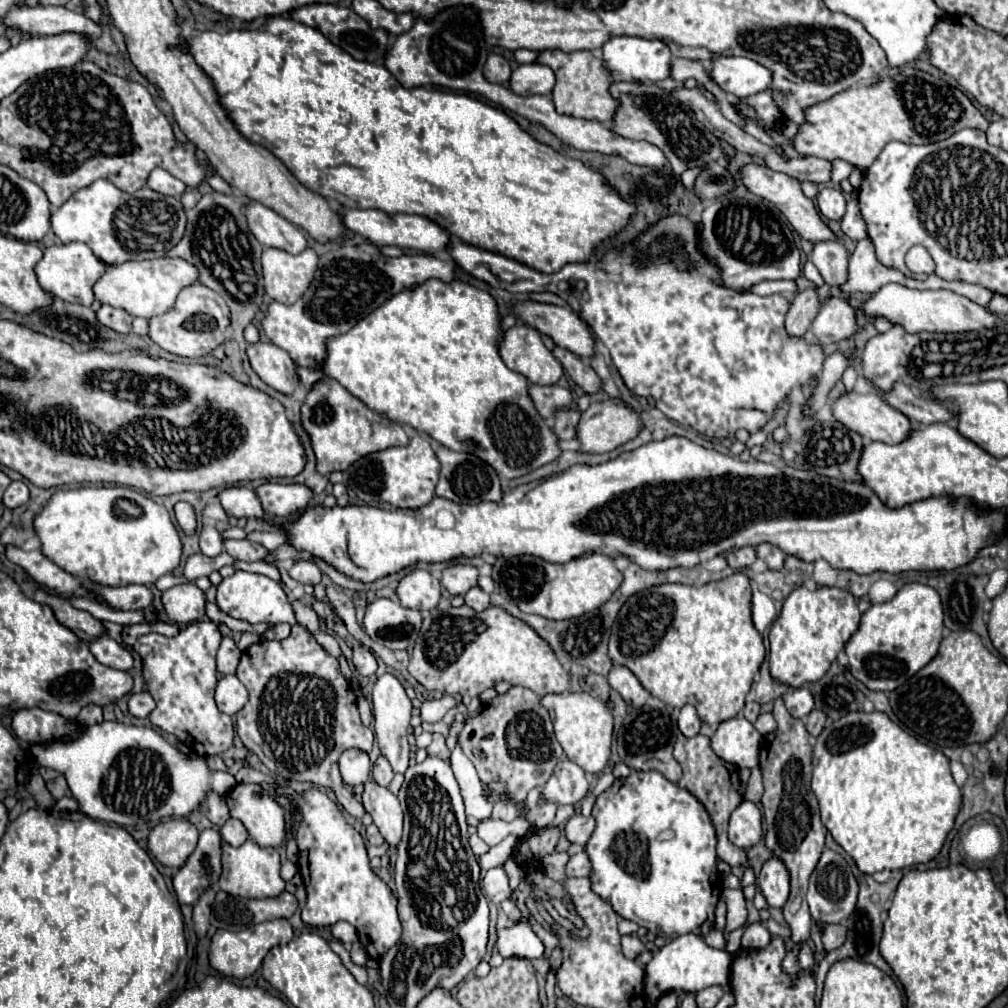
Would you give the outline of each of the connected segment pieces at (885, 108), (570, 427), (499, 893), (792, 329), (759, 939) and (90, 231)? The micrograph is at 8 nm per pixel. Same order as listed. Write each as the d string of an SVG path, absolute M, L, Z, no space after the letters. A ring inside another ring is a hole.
M906 64L890 68L874 84L848 88L824 102L808 106L792 144L802 156L846 160L860 170L866 170L892 140L906 144L932 144L962 128L986 130L988 120L958 88Z
M576 408L554 412L554 428L552 430L558 436L558 440L572 440L576 436L578 418L580 418L580 412Z
M496 866L486 872L486 876L482 878L482 888L494 904L500 904L502 900L508 900L512 896L510 880L508 880L508 874L504 872L502 866Z
M814 288L804 290L802 294L798 294L792 300L790 310L786 314L786 332L788 332L788 336L800 338L800 336L806 334L812 318L816 316L816 306L820 306L820 300L818 300Z
M754 922L750 924L746 930L744 930L744 936L742 936L742 948L746 950L758 950L758 948L764 948L768 942L770 942L770 932L764 928L762 922Z
M96 180L92 186L78 190L64 206L60 206L52 214L52 230L64 244L84 242L90 246L94 256L106 264L162 258L168 254L168 250L172 250L172 246L180 242L180 238L184 236L184 228L186 228L186 214L178 196L164 196L160 192L150 190L148 186L136 192L124 192L108 180Z

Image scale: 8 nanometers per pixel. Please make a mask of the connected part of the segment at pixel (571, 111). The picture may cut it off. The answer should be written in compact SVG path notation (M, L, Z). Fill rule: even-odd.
M544 50L538 54L536 62L552 68L552 72L556 74L552 98L554 98L558 114L568 114L574 118L586 118L586 120L598 120L598 122L610 122L612 114L616 112L616 102L608 94L608 70L604 70L604 64L600 62L600 58L596 58L588 50L580 50L580 52Z

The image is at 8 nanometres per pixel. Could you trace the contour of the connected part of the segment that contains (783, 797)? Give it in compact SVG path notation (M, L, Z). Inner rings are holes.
M782 698L774 702L774 720L778 724L776 732L764 738L764 746L760 748L760 768L764 776L764 820L766 820L766 836L764 844L772 852L774 858L784 862L790 872L790 900L784 906L784 918L792 930L794 942L806 942L810 938L812 918L806 904L808 878L818 864L818 858L824 850L826 828L820 822L818 800L810 792L810 774L812 774L812 746L810 734L804 728L804 722L792 718L788 710L784 710Z

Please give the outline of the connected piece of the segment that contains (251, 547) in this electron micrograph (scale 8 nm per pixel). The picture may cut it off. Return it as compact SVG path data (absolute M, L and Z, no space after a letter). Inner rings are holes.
M224 540L224 550L232 554L236 560L246 560L246 562L264 560L264 556L268 554L264 546L250 540Z

